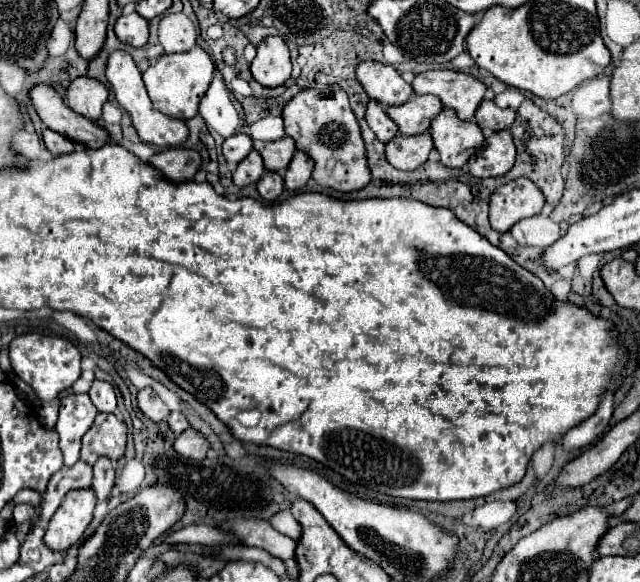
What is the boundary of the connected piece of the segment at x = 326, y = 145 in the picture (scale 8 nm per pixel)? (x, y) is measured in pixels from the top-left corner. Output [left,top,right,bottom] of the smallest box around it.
[282,85,370,193]

